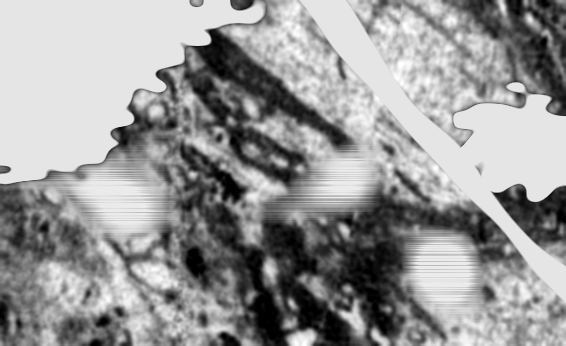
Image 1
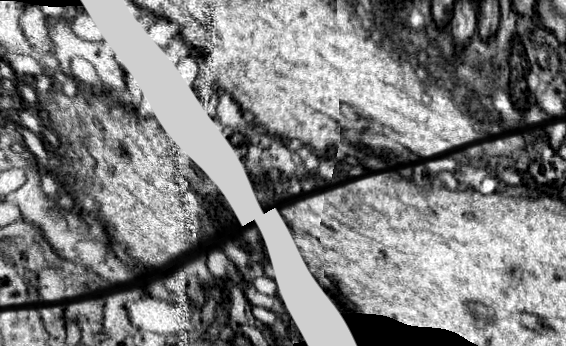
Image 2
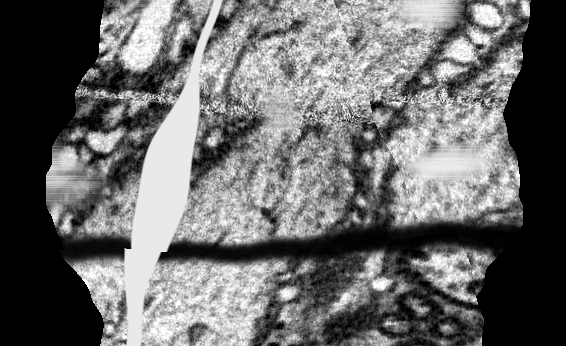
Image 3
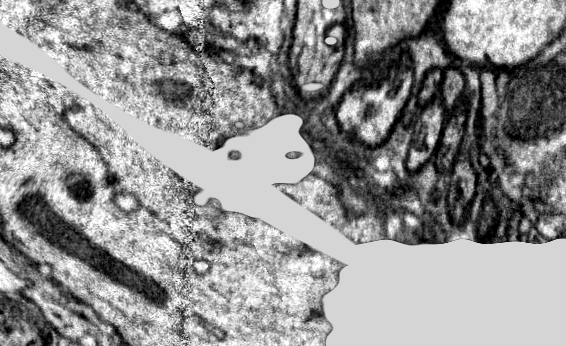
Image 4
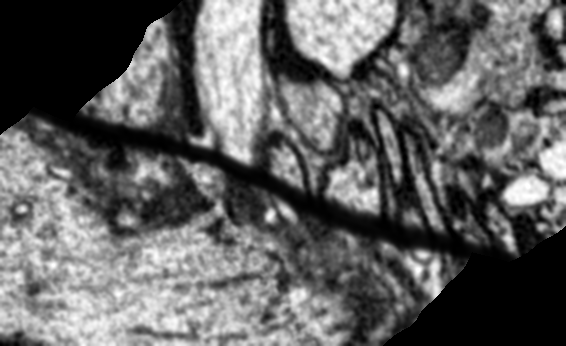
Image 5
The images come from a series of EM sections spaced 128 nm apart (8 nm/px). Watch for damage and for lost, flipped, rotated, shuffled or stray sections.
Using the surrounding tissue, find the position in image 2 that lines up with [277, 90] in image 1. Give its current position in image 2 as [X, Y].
[305, 90]

